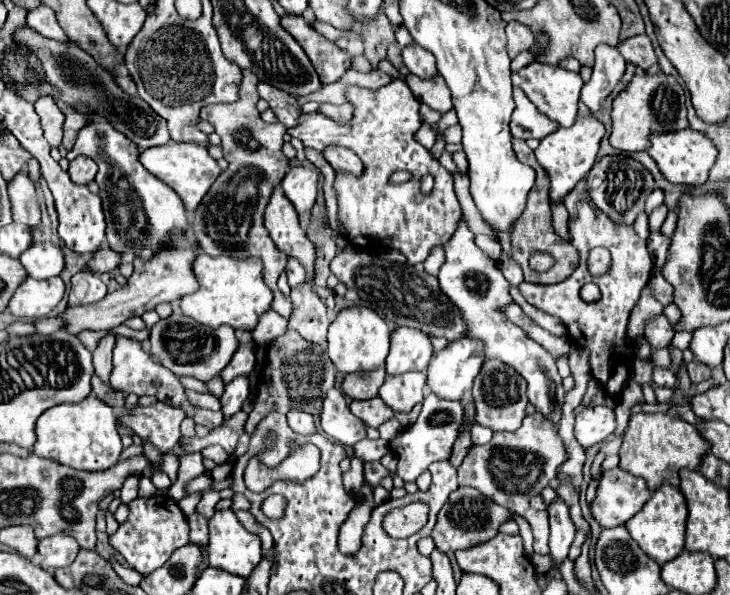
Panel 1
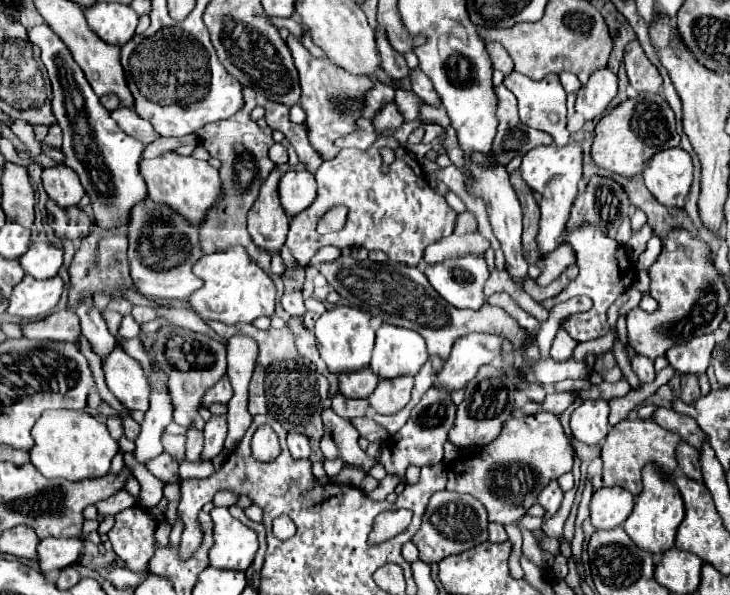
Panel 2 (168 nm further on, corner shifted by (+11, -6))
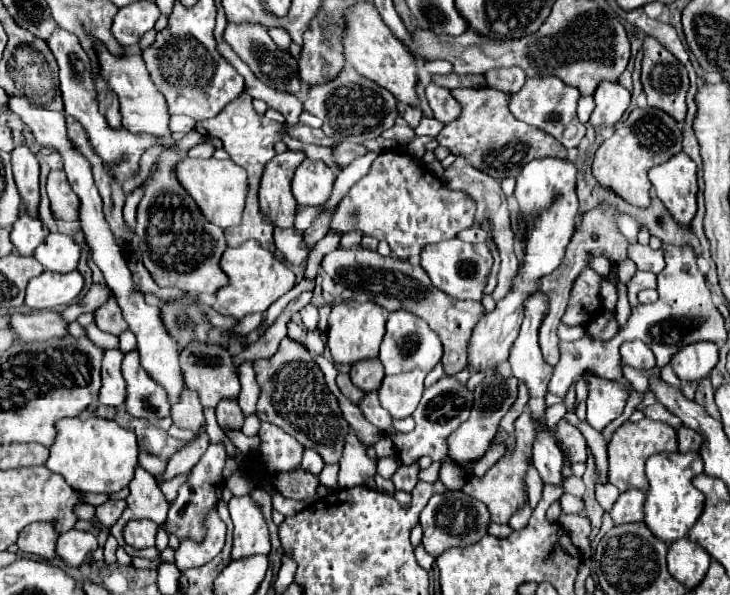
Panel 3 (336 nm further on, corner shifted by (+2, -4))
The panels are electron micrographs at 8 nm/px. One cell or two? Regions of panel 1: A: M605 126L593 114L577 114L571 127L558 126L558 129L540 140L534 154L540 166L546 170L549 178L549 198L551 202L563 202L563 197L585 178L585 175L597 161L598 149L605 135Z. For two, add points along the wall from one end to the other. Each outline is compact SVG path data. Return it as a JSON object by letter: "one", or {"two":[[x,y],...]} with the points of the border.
{"A":"one"}

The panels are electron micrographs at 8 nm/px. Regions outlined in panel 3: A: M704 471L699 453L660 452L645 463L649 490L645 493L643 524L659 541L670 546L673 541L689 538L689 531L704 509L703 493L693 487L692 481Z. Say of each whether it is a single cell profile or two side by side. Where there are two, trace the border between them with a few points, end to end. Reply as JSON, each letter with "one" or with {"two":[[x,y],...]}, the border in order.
{"A":"one"}

